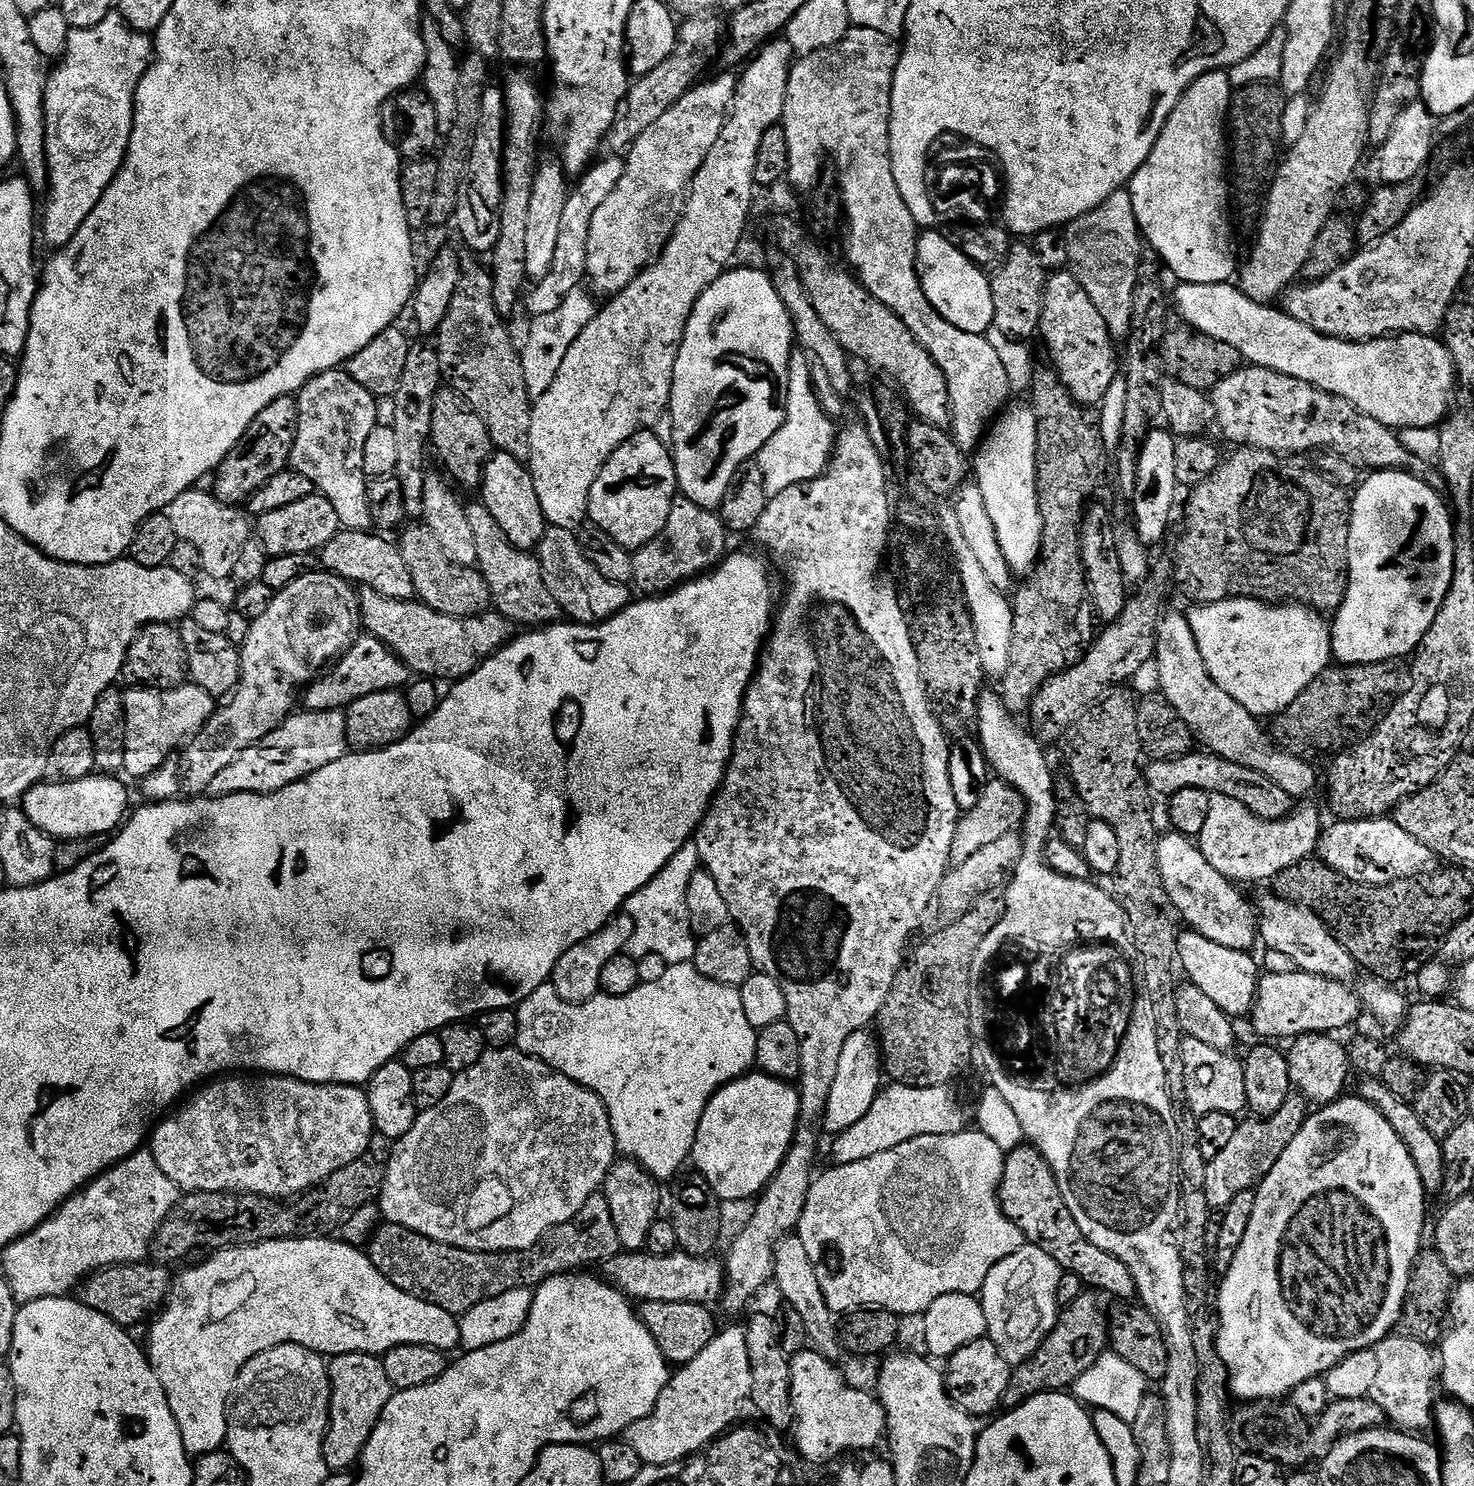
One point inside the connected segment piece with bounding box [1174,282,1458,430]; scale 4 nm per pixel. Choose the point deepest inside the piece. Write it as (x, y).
(1404, 381)

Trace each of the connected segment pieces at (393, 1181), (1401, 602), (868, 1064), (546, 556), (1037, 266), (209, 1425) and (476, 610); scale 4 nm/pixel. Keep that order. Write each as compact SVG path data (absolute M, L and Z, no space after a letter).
M515 1046L493 1048L485 1052L481 1060L474 1062L470 1070L455 1073L450 1094L446 1094L446 1098L442 1098L438 1106L420 1112L410 1134L395 1141L393 1148L396 1149L393 1150L392 1157L386 1160L384 1185L378 1201L381 1217L387 1223L406 1226L406 1230L414 1230L434 1242L458 1246L471 1252L513 1252L533 1248L550 1229L570 1222L570 1218L574 1218L574 1214L578 1214L578 1210L582 1210L582 1206L586 1206L586 1202L590 1202L590 1198L603 1189L606 1174L618 1159L614 1130L600 1096L586 1086L566 1078L566 1074L546 1066L546 1062L542 1062L537 1056L528 1056Z
M1373 471L1368 481L1361 483L1355 489L1352 501L1352 521L1350 522L1350 546L1348 547L1348 589L1344 600L1334 613L1331 621L1332 654L1337 665L1373 664L1383 660L1399 660L1415 653L1420 647L1426 630L1438 618L1438 610L1448 593L1450 579L1450 508L1441 493L1431 489L1421 478L1412 477L1402 471Z
M871 1031L855 1032L846 1038L846 1046L842 1046L842 1058L838 1058L838 1074L834 1078L834 1090L830 1090L830 1100L826 1102L824 1111L823 1127L828 1128L832 1134L844 1132L854 1126L856 1122L865 1117L870 1106L874 1105L874 1100L881 1092L882 1083L882 1057L880 1054L880 1041L875 1035L871 1036Z
M549 527L540 543L538 559L546 590L554 594L554 602L558 602L561 613L569 621L577 624L600 624L633 603L633 589L627 584L610 582L601 574L594 563L583 554L580 537L576 532Z
M1028 242L1013 243L1004 264L991 273L990 279L992 297L994 298L993 325L998 330L1002 330L1002 334L1006 334L1006 338L1021 342L1031 341L1031 336L1035 337L1040 331L1040 319L1044 309L1044 285L1046 283L1046 269L1038 262L1035 247Z
M307 1236L304 1240L266 1240L262 1244L249 1244L243 1248L222 1248L211 1253L212 1256L205 1264L200 1264L197 1268L188 1268L179 1277L178 1275L173 1279L172 1287L168 1293L168 1299L164 1301L163 1308L160 1309L158 1315L151 1321L152 1329L148 1332L148 1344L146 1340L146 1351L148 1360L152 1364L154 1374L158 1374L158 1382L162 1382L162 1390L166 1390L166 1398L170 1402L170 1414L174 1414L174 1422L178 1422L178 1430L182 1434L182 1446L188 1452L189 1457L199 1458L210 1454L211 1452L221 1451L228 1442L228 1401L232 1398L232 1391L234 1390L234 1382L238 1378L238 1374L246 1366L246 1362L250 1362L258 1354L262 1354L266 1350L274 1350L274 1346L282 1346L283 1344L297 1344L303 1348L309 1348L315 1352L320 1353L325 1358L334 1356L341 1356L342 1354L350 1354L351 1352L365 1352L371 1356L380 1356L385 1352L394 1350L394 1346L430 1346L437 1348L438 1351L445 1354L451 1353L451 1348L454 1350L460 1348L460 1322L457 1317L451 1316L446 1310L442 1310L442 1306L434 1306L430 1302L426 1302L422 1298L418 1298L414 1294L410 1294L406 1290L398 1290L398 1286L394 1286L394 1282L390 1282L390 1278L386 1278L386 1274L382 1274L378 1270L378 1266L374 1266L374 1262L370 1262L367 1251L361 1250L355 1244L346 1244L340 1238L325 1238L323 1236Z
M409 523L399 533L398 543L406 562L406 570L410 570L410 578L414 578L419 603L447 616L479 616L481 612L489 611L492 595L482 573L475 567L467 568L455 564L446 554L446 550L442 550L442 542L434 538L434 530L430 530L427 524Z

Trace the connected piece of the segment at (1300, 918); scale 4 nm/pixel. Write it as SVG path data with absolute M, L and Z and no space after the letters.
M1269 894L1258 903L1258 936L1265 949L1286 954L1299 971L1343 982L1352 982L1358 973L1355 958L1336 941L1336 935L1320 916L1281 896Z

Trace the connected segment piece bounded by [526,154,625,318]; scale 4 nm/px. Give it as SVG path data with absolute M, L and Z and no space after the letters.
M612 154L607 158L609 160L601 159L593 163L588 171L575 181L574 187L569 191L566 210L562 214L562 227L558 233L558 246L554 250L554 266L550 266L550 274L546 274L546 278L535 281L531 285L532 293L530 288L526 296L529 317L535 318L558 310L566 294L577 291L585 279L590 222L594 222L594 213L598 211L598 206L602 206L602 202L606 202L606 198L614 194L618 182L622 182L624 173L625 161L619 155Z

